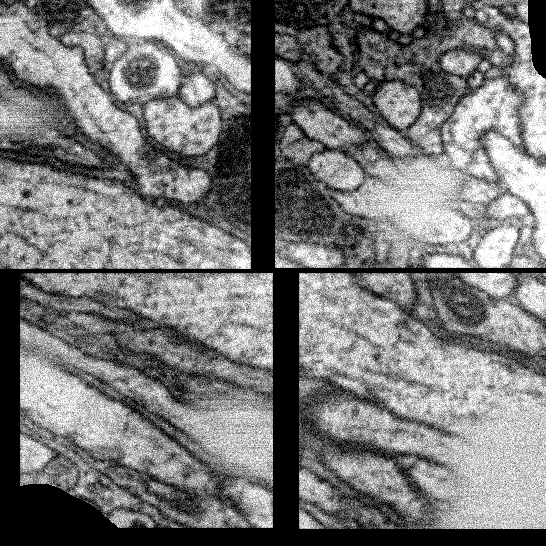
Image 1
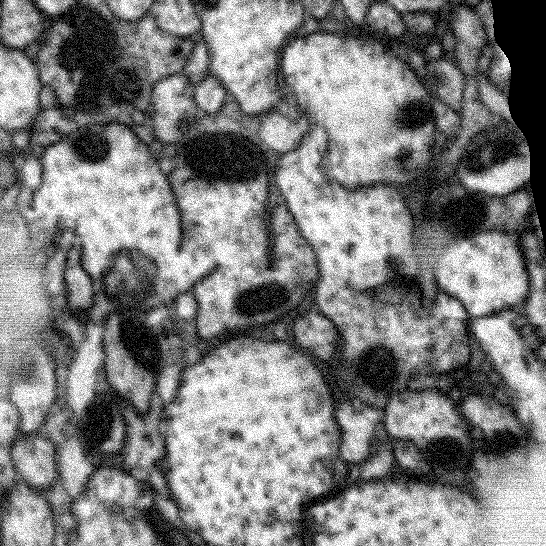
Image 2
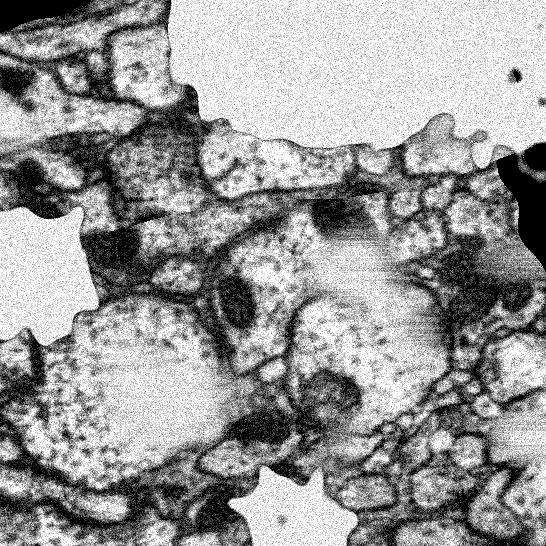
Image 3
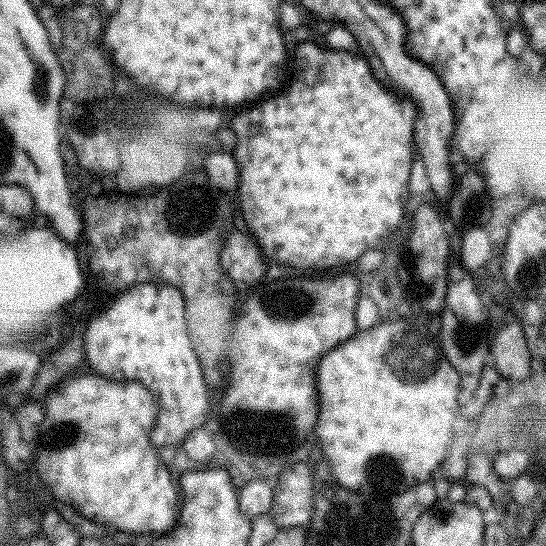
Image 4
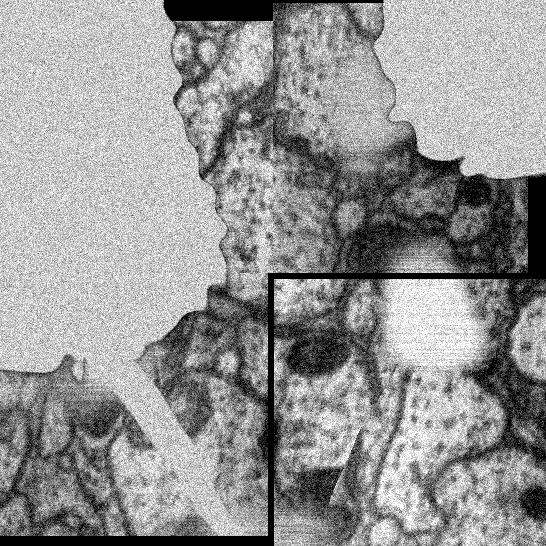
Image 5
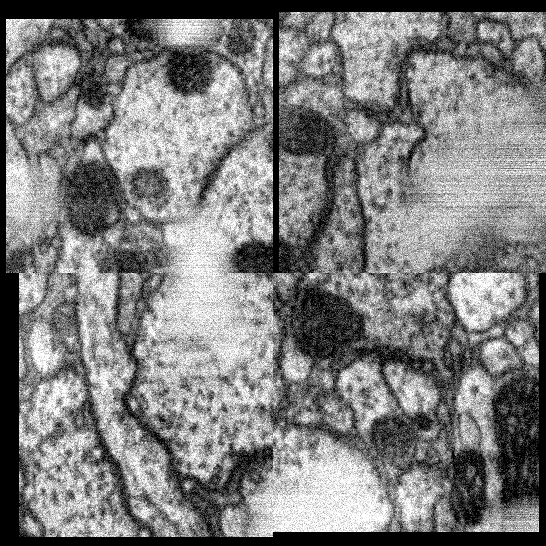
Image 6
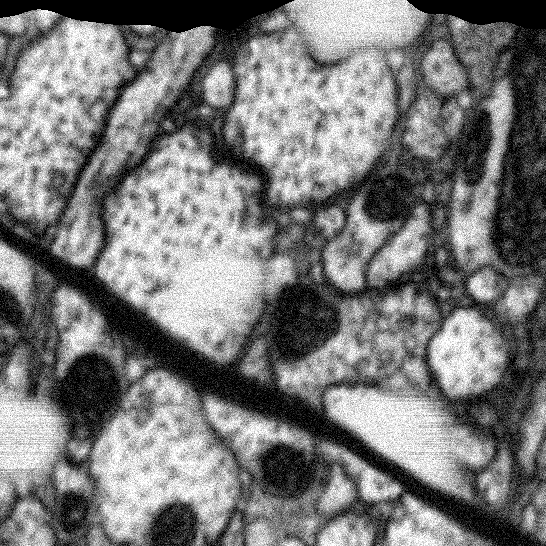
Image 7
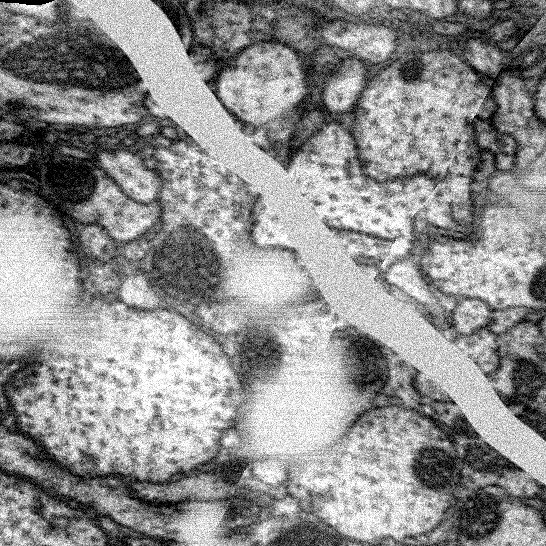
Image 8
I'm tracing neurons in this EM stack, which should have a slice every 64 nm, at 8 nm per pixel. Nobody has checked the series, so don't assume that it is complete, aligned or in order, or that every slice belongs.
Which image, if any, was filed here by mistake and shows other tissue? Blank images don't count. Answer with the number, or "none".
1

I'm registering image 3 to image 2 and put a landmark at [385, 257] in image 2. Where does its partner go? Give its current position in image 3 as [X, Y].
[212, 134]

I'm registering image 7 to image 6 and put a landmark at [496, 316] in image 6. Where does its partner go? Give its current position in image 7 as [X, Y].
[486, 320]

